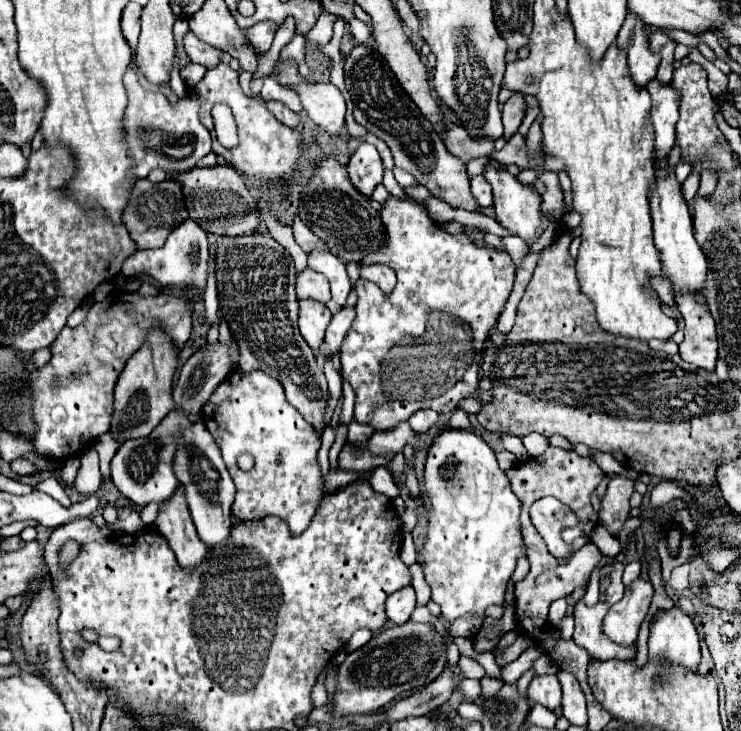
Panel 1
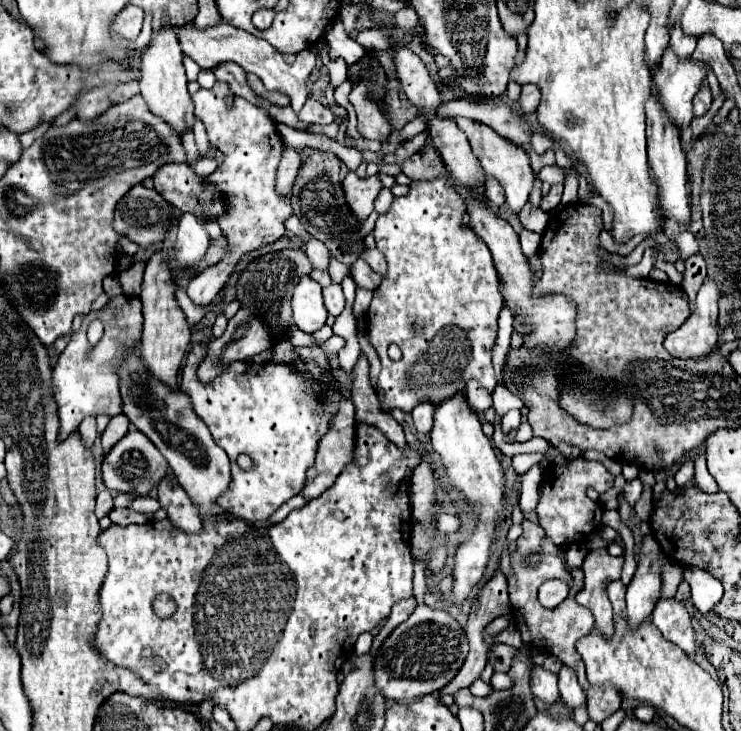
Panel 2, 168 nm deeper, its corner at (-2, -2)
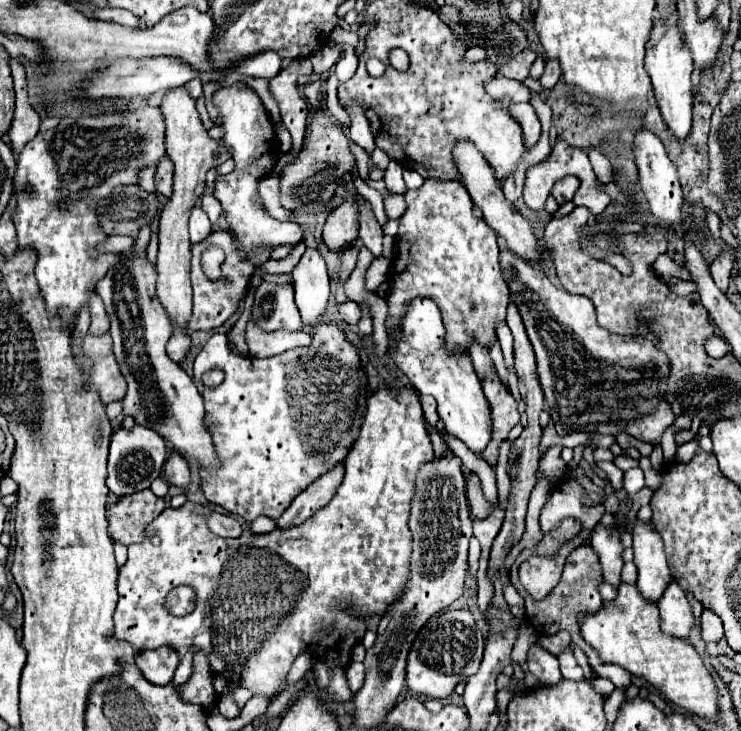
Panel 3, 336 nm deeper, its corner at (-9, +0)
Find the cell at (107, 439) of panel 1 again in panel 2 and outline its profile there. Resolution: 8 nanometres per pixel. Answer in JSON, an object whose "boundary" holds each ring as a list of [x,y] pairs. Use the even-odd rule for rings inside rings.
{"boundary":[[[125,415],[113,417],[105,429],[105,433],[101,435],[101,445],[103,445],[103,453],[107,455],[109,449],[113,449],[113,445],[117,445],[129,431],[129,419]]]}

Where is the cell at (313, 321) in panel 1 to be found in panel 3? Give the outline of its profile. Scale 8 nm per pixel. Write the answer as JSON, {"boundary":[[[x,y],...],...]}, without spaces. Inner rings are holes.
{"boundary":[[[308,247],[298,265],[292,271],[296,305],[302,315],[304,325],[316,325],[322,321],[328,297],[330,297],[330,279],[326,273],[326,263],[318,249]]]}

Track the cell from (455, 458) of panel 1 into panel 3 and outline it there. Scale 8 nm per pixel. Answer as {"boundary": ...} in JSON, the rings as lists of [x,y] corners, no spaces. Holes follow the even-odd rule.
{"boundary":[[[414,297],[408,303],[404,319],[390,335],[396,339],[396,349],[392,351],[390,359],[410,379],[420,395],[430,395],[436,399],[438,415],[444,421],[446,431],[464,441],[472,453],[480,455],[490,441],[490,407],[468,353],[460,349],[446,349],[446,329],[442,325],[438,305],[432,299]]]}

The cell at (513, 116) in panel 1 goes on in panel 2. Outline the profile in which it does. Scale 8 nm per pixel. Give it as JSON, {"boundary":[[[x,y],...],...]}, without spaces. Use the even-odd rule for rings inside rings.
{"boundary":[[[523,85],[521,97],[519,97],[519,107],[525,113],[531,113],[531,111],[535,111],[537,103],[539,103],[539,89],[535,89],[535,85]]]}

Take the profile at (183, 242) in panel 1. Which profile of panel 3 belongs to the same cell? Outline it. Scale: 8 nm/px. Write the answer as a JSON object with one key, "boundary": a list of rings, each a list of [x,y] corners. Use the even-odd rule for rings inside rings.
{"boundary":[[[194,207],[190,215],[190,241],[200,243],[210,235],[210,231],[212,231],[212,225],[208,215],[200,207]]]}

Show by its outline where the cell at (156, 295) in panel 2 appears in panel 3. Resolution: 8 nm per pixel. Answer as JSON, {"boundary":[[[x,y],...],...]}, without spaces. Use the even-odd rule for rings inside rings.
{"boundary":[[[184,87],[172,89],[166,93],[162,101],[162,113],[166,121],[166,153],[174,163],[174,191],[160,215],[160,249],[158,249],[158,299],[162,301],[170,321],[174,325],[174,335],[170,337],[166,351],[168,357],[180,363],[188,349],[190,337],[186,331],[186,323],[192,315],[192,287],[190,287],[190,237],[188,237],[188,217],[196,201],[202,197],[206,189],[206,173],[212,167],[222,165],[232,155],[220,141],[210,139],[208,131],[200,123],[200,115],[194,107],[194,99],[188,95]]]}

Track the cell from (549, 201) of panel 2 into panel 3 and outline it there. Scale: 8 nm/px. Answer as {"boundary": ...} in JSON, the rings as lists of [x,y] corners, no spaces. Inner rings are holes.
{"boundary":[[[566,175],[566,177],[562,177],[562,179],[558,179],[554,183],[552,197],[558,201],[558,205],[568,203],[568,201],[572,201],[572,197],[574,197],[578,187],[580,187],[580,179],[574,177],[574,175]]]}

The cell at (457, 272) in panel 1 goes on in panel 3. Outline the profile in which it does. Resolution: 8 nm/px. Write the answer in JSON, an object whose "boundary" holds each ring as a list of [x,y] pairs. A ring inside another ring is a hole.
{"boundary":[[[428,179],[416,191],[406,195],[408,209],[400,217],[396,235],[398,255],[394,261],[394,289],[386,297],[386,327],[394,329],[404,313],[408,299],[416,295],[430,297],[438,303],[446,327],[448,349],[468,349],[472,341],[490,347],[496,341],[496,321],[506,319],[510,289],[502,279],[498,263],[498,243],[494,229],[472,213],[472,199],[460,181]]]}

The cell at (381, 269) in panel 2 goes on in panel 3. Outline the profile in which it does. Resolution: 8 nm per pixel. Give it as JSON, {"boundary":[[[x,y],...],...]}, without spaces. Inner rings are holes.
{"boundary":[[[360,199],[358,201],[360,207],[358,207],[358,219],[360,219],[360,231],[358,231],[358,237],[362,239],[364,247],[368,247],[372,251],[374,257],[380,257],[382,253],[382,227],[378,225],[376,217],[374,217],[374,211],[370,207],[370,203],[366,199]]]}

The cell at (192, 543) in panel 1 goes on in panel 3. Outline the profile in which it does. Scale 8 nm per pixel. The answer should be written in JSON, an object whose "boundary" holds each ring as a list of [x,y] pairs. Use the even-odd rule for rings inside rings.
{"boundary":[[[176,451],[170,453],[166,465],[164,465],[164,477],[170,485],[176,485],[176,487],[186,487],[190,483],[190,469],[188,469],[188,463],[182,455],[178,455]]]}

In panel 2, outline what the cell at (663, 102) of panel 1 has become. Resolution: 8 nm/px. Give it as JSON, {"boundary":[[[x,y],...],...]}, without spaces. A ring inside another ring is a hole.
{"boundary":[[[671,49],[661,59],[659,69],[653,73],[655,93],[667,113],[669,121],[679,129],[687,129],[691,123],[691,97],[699,91],[705,79],[705,67],[701,61],[677,59]]]}

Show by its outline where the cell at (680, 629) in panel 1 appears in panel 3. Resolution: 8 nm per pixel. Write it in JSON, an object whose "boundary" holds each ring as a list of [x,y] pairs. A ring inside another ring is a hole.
{"boundary":[[[672,581],[656,605],[660,609],[662,631],[680,639],[688,639],[688,633],[694,625],[694,617],[682,587],[678,587],[678,583]]]}

